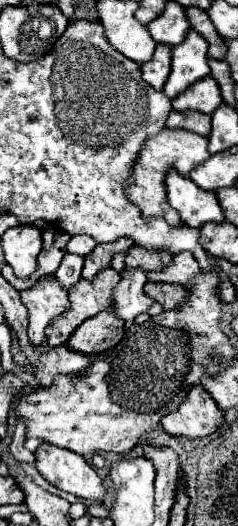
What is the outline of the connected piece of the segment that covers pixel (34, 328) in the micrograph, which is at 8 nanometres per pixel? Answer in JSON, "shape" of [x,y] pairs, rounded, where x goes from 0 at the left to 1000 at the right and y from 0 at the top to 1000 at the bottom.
{"shape":[[[214,530],[139,542],[130,549],[105,549],[88,557],[88,572],[122,591],[122,622],[113,622],[122,648],[155,671],[189,671],[181,663],[197,656],[189,622],[290,587],[282,557],[231,530]]]}

